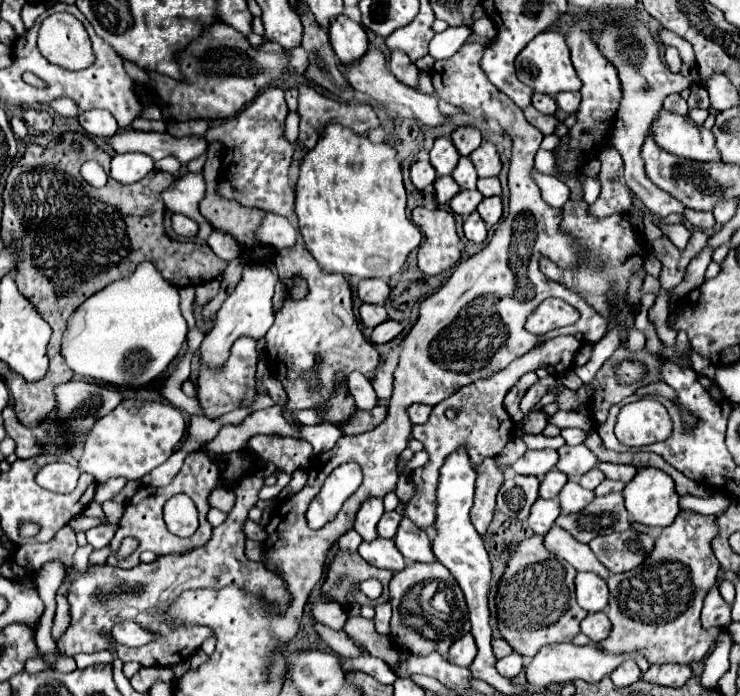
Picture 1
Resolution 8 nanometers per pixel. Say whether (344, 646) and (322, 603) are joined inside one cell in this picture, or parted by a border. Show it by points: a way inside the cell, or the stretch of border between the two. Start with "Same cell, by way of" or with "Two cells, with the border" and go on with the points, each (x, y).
Two cells, with the border (314, 619), (317, 620), (317, 622), (324, 624), (326, 627), (332, 628), (334, 631), (344, 630)

